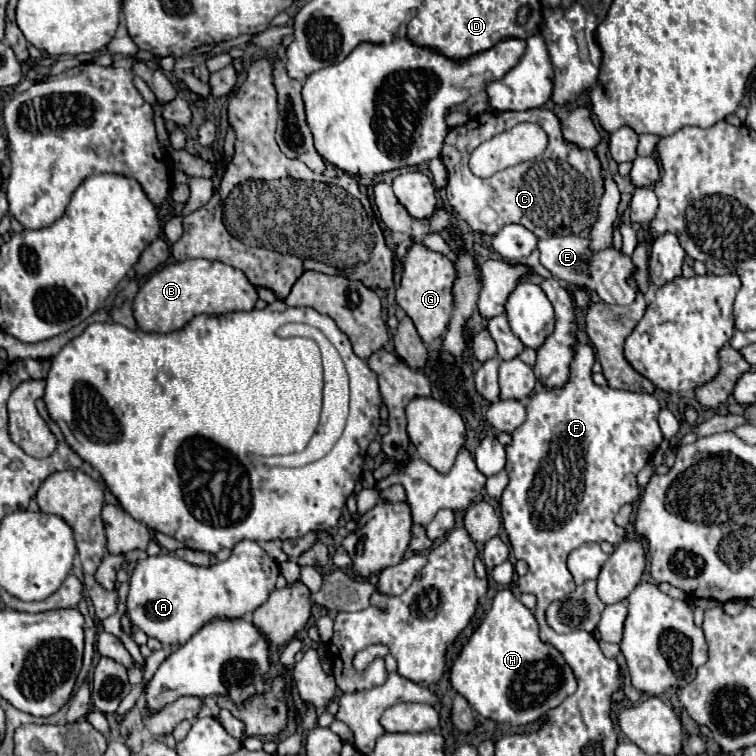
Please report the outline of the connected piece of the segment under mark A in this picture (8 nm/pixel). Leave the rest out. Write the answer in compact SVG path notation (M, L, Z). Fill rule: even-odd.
M253 540L237 542L227 560L217 562L209 568L189 564L175 554L147 556L137 562L137 566L131 574L131 588L127 594L127 614L135 626L139 626L147 636L157 638L163 646L183 644L205 622L209 622L213 618L221 618L221 616L243 618L245 614L253 612L257 606L261 606L267 600L269 592L275 588L277 576L279 576L279 564Z

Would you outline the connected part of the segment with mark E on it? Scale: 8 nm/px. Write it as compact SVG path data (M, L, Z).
M551 236L539 240L537 244L541 252L541 264L553 274L553 278L569 284L571 290L585 288L587 292L595 292L607 304L631 304L635 300L635 290L627 282L633 272L631 256L615 250L613 244L603 248L601 252L593 252L589 248L589 238L583 236Z

